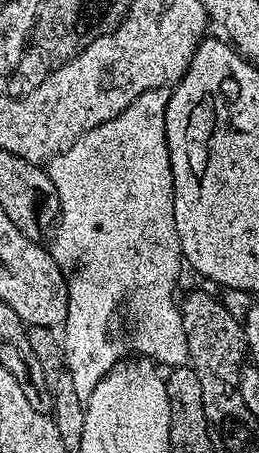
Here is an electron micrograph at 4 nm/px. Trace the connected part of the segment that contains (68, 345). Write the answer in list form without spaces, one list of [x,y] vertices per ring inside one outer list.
[[[156,87],[153,91],[143,93],[127,109],[123,109],[121,115],[115,116],[111,121],[91,129],[75,145],[71,145],[62,155],[56,155],[50,159],[47,164],[49,180],[53,182],[57,190],[59,216],[61,220],[57,223],[57,232],[53,235],[53,247],[51,254],[53,260],[61,266],[61,272],[66,277],[69,287],[69,316],[66,317],[63,324],[63,346],[67,360],[67,374],[74,379],[74,384],[79,388],[82,396],[88,397],[93,389],[99,385],[109,370],[113,368],[114,363],[118,362],[117,347],[113,344],[113,339],[109,336],[109,322],[113,319],[113,314],[117,311],[121,299],[130,295],[139,306],[145,307],[145,331],[137,331],[133,337],[134,352],[140,353],[145,357],[152,357],[162,368],[172,369],[175,367],[186,366],[189,362],[189,353],[187,351],[187,337],[183,333],[183,321],[181,320],[181,308],[175,302],[173,303],[173,290],[177,287],[177,278],[181,275],[183,268],[183,256],[181,254],[181,242],[179,233],[175,229],[175,213],[173,212],[173,174],[171,173],[171,161],[169,160],[169,146],[165,136],[165,114],[169,105],[170,92],[163,87]]]

